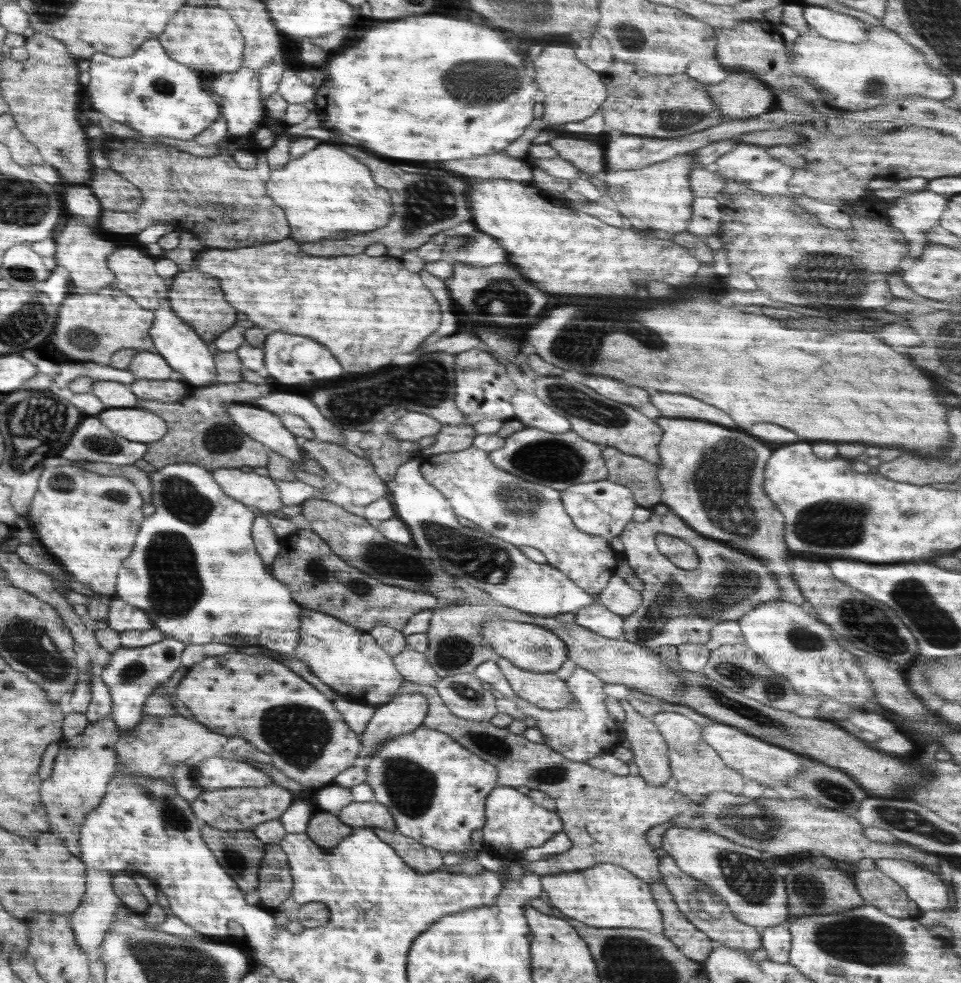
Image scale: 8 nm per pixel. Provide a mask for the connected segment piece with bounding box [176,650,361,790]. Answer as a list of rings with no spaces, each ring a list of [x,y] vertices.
[[[236,650],[225,655],[206,657],[187,670],[176,690],[178,700],[188,707],[196,721],[219,735],[239,736],[251,742],[258,750],[271,756],[272,764],[282,774],[305,788],[315,790],[327,786],[343,770],[357,765],[360,736],[344,722],[344,717],[333,702],[308,681],[266,654],[252,656]]]

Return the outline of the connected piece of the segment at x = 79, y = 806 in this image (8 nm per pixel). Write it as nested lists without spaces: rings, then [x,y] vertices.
[[[111,716],[88,722],[88,726],[78,736],[60,739],[52,774],[42,779],[42,800],[50,818],[48,833],[58,836],[63,845],[77,857],[81,856],[79,838],[84,819],[103,800],[116,774],[118,750],[114,746],[119,737],[120,730]]]

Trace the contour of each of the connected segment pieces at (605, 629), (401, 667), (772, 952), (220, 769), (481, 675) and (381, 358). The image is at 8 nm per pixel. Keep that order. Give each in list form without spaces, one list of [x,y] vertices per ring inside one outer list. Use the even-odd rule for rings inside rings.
[[[598,603],[577,610],[575,623],[606,638],[623,638],[623,617]]]
[[[410,647],[393,657],[393,663],[406,681],[432,685],[440,679],[425,653],[416,652]]]
[[[790,917],[776,926],[760,930],[760,946],[764,947],[768,959],[779,963],[788,963],[792,934],[789,928]]]
[[[221,756],[205,758],[193,773],[204,791],[236,787],[265,787],[274,783],[257,767]]]
[[[487,660],[479,664],[473,670],[472,674],[477,679],[488,682],[490,688],[499,690],[506,698],[514,700],[520,710],[520,714],[527,715],[538,722],[536,728],[545,736],[544,744],[548,745],[552,750],[559,752],[562,756],[568,758],[568,760],[584,763],[593,756],[613,752],[622,743],[618,727],[608,714],[606,705],[604,704],[604,701],[608,697],[604,693],[605,682],[585,668],[577,666],[572,676],[565,680],[575,698],[575,702],[560,710],[546,710],[520,698],[512,690],[510,683],[506,680],[496,660]]]
[[[282,242],[236,250],[212,248],[202,254],[198,270],[218,278],[226,302],[238,312],[244,312],[246,318],[258,328],[282,330],[288,334],[314,338],[316,342],[328,346],[342,368],[348,372],[372,372],[376,368],[382,368],[390,364],[396,354],[416,350],[424,338],[438,330],[442,322],[440,304],[422,284],[420,276],[408,272],[402,266],[400,258],[388,258],[388,254],[380,258],[372,258],[366,254],[318,258],[302,254],[300,248],[278,248],[278,244]]]

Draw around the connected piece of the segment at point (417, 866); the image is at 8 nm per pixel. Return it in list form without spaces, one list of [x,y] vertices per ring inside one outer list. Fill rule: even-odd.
[[[372,828],[372,832],[386,844],[392,846],[396,854],[404,860],[404,864],[420,873],[428,873],[443,869],[443,853],[439,850],[424,846],[399,834],[397,831]]]

